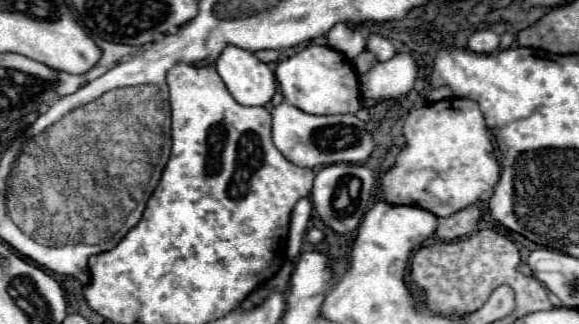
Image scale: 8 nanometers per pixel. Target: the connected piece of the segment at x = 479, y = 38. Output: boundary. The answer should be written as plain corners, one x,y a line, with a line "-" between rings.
476,31
468,39
468,49
474,53
494,53
500,45
500,37
494,31

